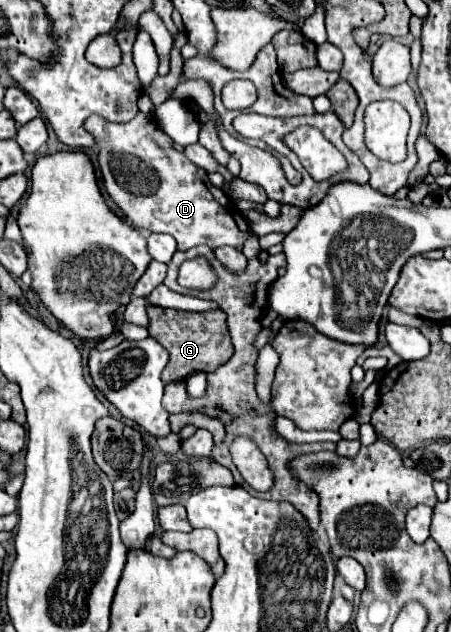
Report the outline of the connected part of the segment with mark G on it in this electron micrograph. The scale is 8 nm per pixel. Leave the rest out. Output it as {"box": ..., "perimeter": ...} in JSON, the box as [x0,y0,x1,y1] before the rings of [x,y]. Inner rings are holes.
{"box":[148,306,233,384],"perimeter":[[[149,306],[150,323],[148,331],[155,336],[169,352],[169,364],[165,366],[161,380],[165,384],[185,380],[191,372],[215,372],[219,366],[231,360],[233,344],[225,324],[225,314],[221,310],[206,312],[179,311],[161,306]]]}

